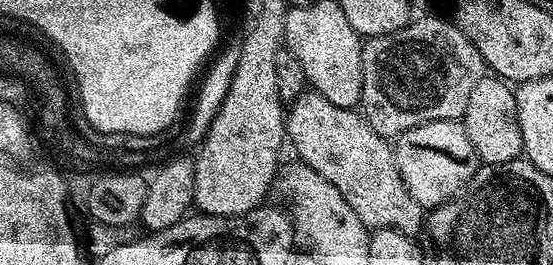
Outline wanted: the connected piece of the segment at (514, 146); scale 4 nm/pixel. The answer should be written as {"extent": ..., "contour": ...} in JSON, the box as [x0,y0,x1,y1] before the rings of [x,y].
{"extent":[462,76,524,165],"contour":[[[486,76],[478,80],[478,84],[474,84],[474,92],[470,92],[470,101],[466,103],[462,125],[477,159],[483,165],[506,164],[521,157],[524,145],[522,128],[518,124],[516,95],[513,87],[505,79]]]}

